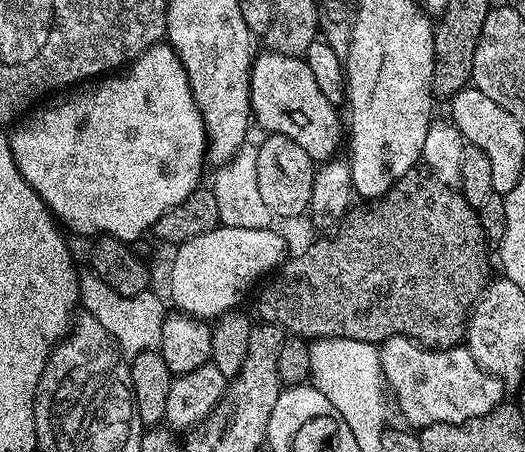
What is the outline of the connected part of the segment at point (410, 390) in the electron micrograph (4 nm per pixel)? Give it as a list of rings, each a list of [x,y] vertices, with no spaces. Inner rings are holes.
[[[392,336],[387,341],[381,342],[378,354],[380,355],[380,367],[382,368],[382,378],[386,381],[386,388],[392,394],[392,401],[398,404],[398,409],[402,412],[402,417],[407,421],[405,424],[410,427],[421,427],[431,425],[432,423],[448,423],[449,425],[464,425],[468,419],[476,419],[488,415],[488,411],[492,411],[496,406],[503,404],[502,389],[504,390],[504,382],[499,377],[494,377],[491,373],[480,368],[476,363],[476,359],[472,359],[470,350],[465,347],[455,347],[452,349],[427,349],[424,345],[419,345],[418,342],[411,337]]]

